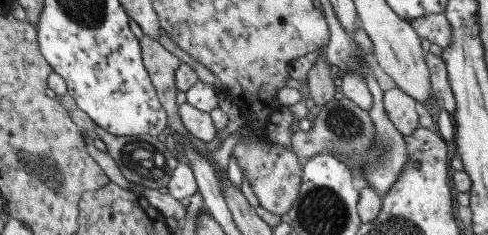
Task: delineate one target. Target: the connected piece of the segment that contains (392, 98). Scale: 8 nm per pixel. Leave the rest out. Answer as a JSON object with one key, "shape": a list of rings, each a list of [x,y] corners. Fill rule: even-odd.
{"shape":[[[397,87],[389,89],[382,94],[382,107],[402,136],[409,136],[418,127],[418,104]]]}

